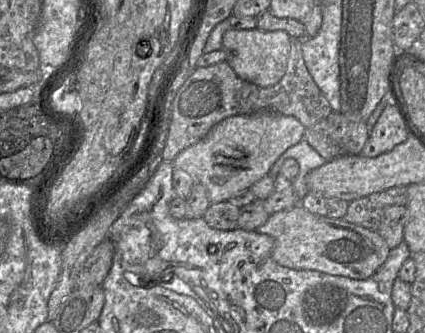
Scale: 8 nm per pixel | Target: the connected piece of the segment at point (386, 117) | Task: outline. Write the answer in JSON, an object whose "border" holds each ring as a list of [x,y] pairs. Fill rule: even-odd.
{"border":[[[389,103],[372,128],[361,155],[369,158],[377,157],[405,142],[408,136],[397,108]]]}

